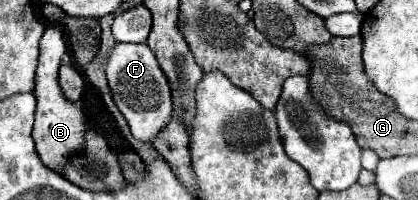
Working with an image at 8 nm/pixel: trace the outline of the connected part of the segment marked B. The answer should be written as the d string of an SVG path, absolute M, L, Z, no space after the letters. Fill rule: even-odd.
M49 25L47 31L41 37L41 55L39 55L39 67L37 67L37 83L35 83L35 97L37 97L37 113L35 113L35 127L33 127L33 139L37 145L37 153L43 159L45 165L49 165L55 171L61 171L65 161L67 161L67 153L77 153L83 149L83 131L85 131L85 123L83 123L83 115L81 115L81 107L77 107L75 103L67 101L63 97L63 91L59 89L59 81L57 81L57 73L61 67L61 59L67 51L65 45L65 37L63 37L63 29L61 25Z

